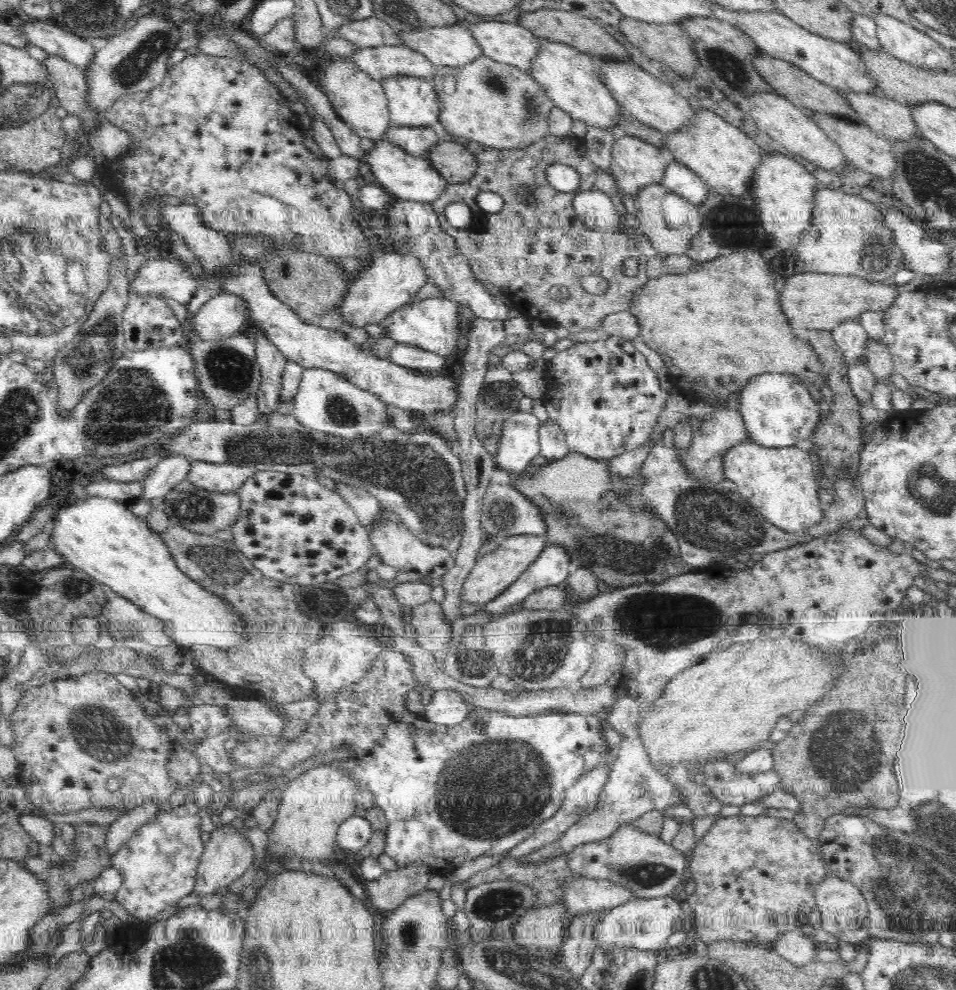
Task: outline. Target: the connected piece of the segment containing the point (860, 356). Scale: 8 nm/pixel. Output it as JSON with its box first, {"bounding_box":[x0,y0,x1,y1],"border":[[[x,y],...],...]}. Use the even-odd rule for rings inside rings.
{"bounding_box":[831,319,867,366],"border":[[[850,319],[838,324],[831,335],[843,352],[847,366],[866,361],[867,332],[859,319]]]}

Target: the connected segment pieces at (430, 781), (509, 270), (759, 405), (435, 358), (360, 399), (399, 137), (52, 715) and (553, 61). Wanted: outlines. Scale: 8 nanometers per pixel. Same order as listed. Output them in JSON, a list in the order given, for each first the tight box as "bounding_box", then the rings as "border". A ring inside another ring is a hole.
[{"bounding_box":[234,648,608,876],"border":[[[384,648],[378,658],[374,660],[370,672],[356,684],[342,688],[338,694],[331,700],[320,704],[318,712],[312,717],[312,720],[307,724],[306,730],[301,736],[295,739],[282,739],[276,735],[257,736],[249,741],[247,738],[238,737],[240,742],[237,744],[234,754],[238,762],[246,765],[246,770],[260,767],[264,764],[272,764],[282,768],[282,770],[290,770],[295,766],[302,764],[304,760],[316,756],[316,754],[325,753],[327,750],[334,748],[342,748],[342,746],[350,752],[350,756],[358,758],[358,764],[351,770],[349,776],[358,785],[360,792],[368,791],[374,794],[373,802],[384,811],[386,820],[385,829],[385,847],[383,853],[390,856],[399,868],[404,868],[408,864],[414,862],[424,862],[429,865],[432,875],[445,876],[454,872],[456,868],[460,868],[466,860],[474,860],[478,856],[486,856],[490,854],[500,854],[500,852],[508,852],[514,848],[520,841],[526,840],[539,827],[540,823],[548,820],[555,812],[559,810],[563,803],[566,791],[577,782],[577,780],[586,772],[585,768],[585,752],[590,749],[598,752],[601,757],[608,753],[607,742],[604,740],[603,731],[606,726],[605,715],[592,714],[592,716],[582,716],[581,714],[568,714],[567,712],[544,712],[528,716],[512,716],[505,712],[491,711],[485,708],[476,707],[469,711],[466,720],[454,726],[444,726],[431,723],[418,714],[407,712],[406,698],[408,692],[419,688],[417,680],[412,672],[412,663],[404,654],[397,651]],[[484,720],[486,722],[486,730],[475,729],[475,722]]]},{"bounding_box":[431,133,649,333],"border":[[[550,133],[526,148],[506,152],[474,141],[469,141],[466,146],[477,161],[477,171],[466,182],[448,185],[431,205],[443,231],[456,241],[457,251],[475,265],[474,277],[496,285],[512,302],[515,313],[522,314],[530,321],[540,320],[547,326],[556,322],[570,333],[598,330],[604,316],[612,312],[630,311],[634,294],[644,288],[649,280],[646,277],[646,258],[638,258],[636,243],[628,232],[622,229],[605,233],[593,231],[576,215],[572,198],[586,190],[605,192],[620,218],[626,217],[627,213],[615,180],[608,171],[588,159],[583,139]],[[556,163],[578,171],[581,178],[578,189],[571,193],[559,192],[548,183],[546,169]],[[481,192],[499,194],[504,199],[502,210],[484,212],[476,200]],[[454,202],[463,202],[473,212],[474,220],[468,228],[453,227],[446,220],[444,210]],[[626,258],[638,259],[638,275],[624,274],[623,262]],[[590,271],[608,281],[609,287],[605,293],[572,298],[568,304],[556,302],[548,296],[552,286],[570,286]]]},{"bounding_box":[739,372,821,448],"border":[[[766,372],[752,377],[740,393],[739,413],[742,415],[747,436],[766,448],[784,448],[796,445],[798,441],[810,438],[821,420],[820,407],[810,396],[808,388],[800,384],[797,376],[788,373]]]},{"bounding_box":[388,343,447,375],"border":[[[397,343],[388,359],[394,364],[434,375],[441,374],[447,366],[443,356],[428,352],[419,346],[404,343]]]},{"bounding_box":[291,367,390,439],"border":[[[314,367],[302,372],[300,388],[292,400],[291,413],[297,422],[313,431],[336,435],[342,439],[373,438],[390,427],[387,407],[379,395],[358,388],[344,375]]]},{"bounding_box":[382,126,439,157],"border":[[[390,126],[382,139],[418,157],[427,156],[430,148],[439,142],[434,129],[428,126]]]},{"bounding_box":[8,670,179,817],"border":[[[94,670],[72,679],[58,678],[40,686],[30,687],[24,692],[20,702],[18,702],[18,706],[16,706],[16,710],[10,714],[8,720],[11,722],[14,732],[12,749],[20,766],[20,772],[17,774],[21,782],[20,786],[26,789],[26,793],[30,794],[31,802],[36,807],[42,809],[42,817],[44,817],[44,814],[80,812],[80,810],[86,810],[86,808],[123,808],[122,814],[126,814],[128,811],[134,810],[136,806],[140,806],[144,802],[150,802],[150,800],[151,802],[168,803],[168,800],[172,798],[172,794],[179,789],[175,782],[168,777],[168,771],[166,770],[175,742],[168,737],[164,727],[159,727],[148,717],[148,714],[136,697],[136,693],[126,689],[116,680],[115,675],[111,673]],[[110,778],[119,778],[121,780],[122,786],[117,797],[107,790],[106,782]]]},{"bounding_box":[531,40,622,130],"border":[[[544,40],[540,53],[532,62],[531,76],[546,92],[555,106],[565,110],[573,119],[585,122],[589,127],[595,126],[602,130],[619,128],[622,109],[614,100],[606,84],[601,79],[600,69],[592,58],[558,41]]]}]

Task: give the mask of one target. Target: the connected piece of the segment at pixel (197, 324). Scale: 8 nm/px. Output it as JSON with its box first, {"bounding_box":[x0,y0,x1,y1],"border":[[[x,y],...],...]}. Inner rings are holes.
{"bounding_box":[193,292,249,340],"border":[[[229,292],[213,296],[193,316],[193,325],[203,340],[224,340],[236,336],[249,324],[244,298]]]}

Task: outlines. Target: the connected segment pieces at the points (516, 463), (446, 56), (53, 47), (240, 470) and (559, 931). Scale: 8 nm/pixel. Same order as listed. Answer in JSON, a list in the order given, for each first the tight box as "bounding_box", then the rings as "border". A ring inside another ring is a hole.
[{"bounding_box":[495,409,540,474],"border":[[[518,409],[505,420],[495,464],[509,474],[523,474],[540,453],[540,421],[531,412]]]},{"bounding_box":[400,23,483,66],"border":[[[461,23],[400,33],[403,45],[426,56],[435,66],[466,66],[483,52],[473,33]]]},{"bounding_box":[20,20,95,73],"border":[[[33,20],[20,28],[32,45],[44,50],[47,55],[70,62],[84,73],[95,60],[94,46],[88,40],[59,27],[54,21]]]},{"bounding_box":[187,461,256,494],"border":[[[192,461],[187,480],[213,492],[237,494],[237,490],[256,472],[255,465],[214,464]]]},{"bounding_box":[511,902,567,953],"border":[[[564,902],[544,908],[531,908],[514,924],[511,938],[533,952],[543,950],[557,953],[567,933],[565,912]]]}]

